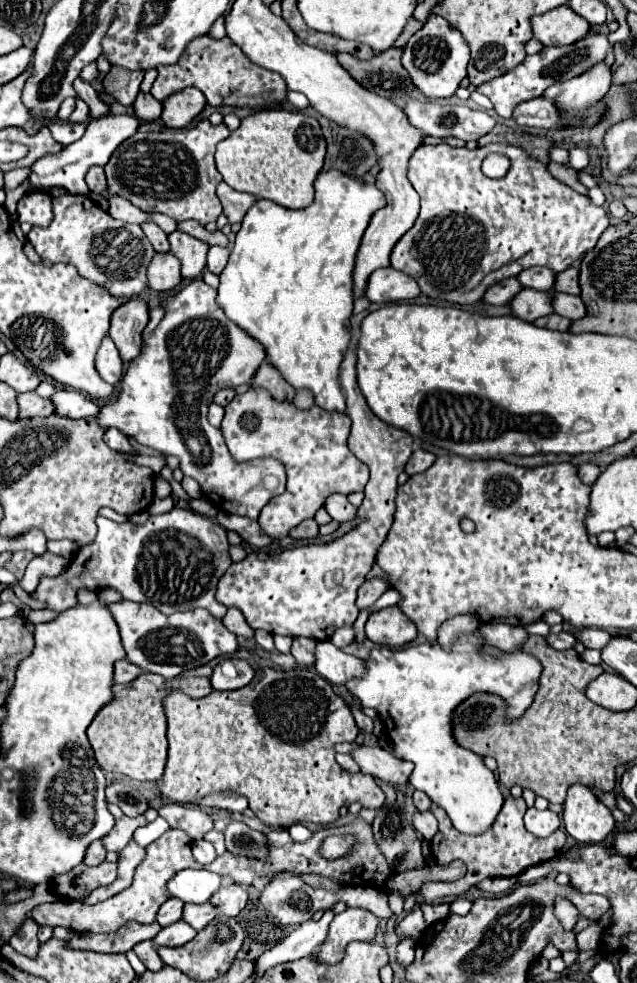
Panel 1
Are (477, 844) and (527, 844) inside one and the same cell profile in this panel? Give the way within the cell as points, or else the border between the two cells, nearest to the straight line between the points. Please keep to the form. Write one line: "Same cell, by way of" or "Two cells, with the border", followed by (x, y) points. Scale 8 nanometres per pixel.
Same cell, by way of (518, 839)

